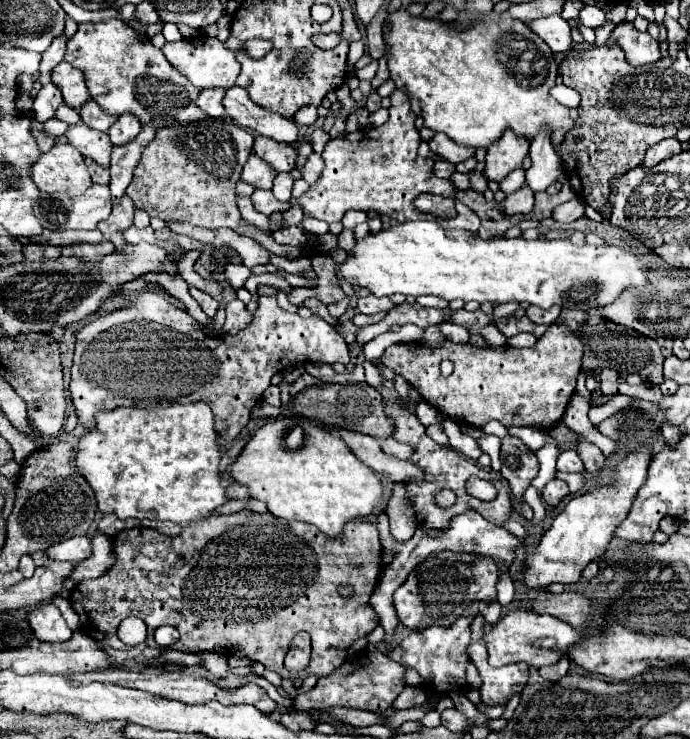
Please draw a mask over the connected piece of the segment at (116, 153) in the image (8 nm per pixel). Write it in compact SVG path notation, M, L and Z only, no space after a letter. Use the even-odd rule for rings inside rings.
M145 126L141 128L139 138L135 138L135 142L129 142L127 146L121 146L121 148L113 148L111 166L109 166L111 170L109 186L111 186L113 202L119 202L121 196L125 194L127 186L133 180L133 170L137 168L143 156L143 150L153 140L153 136L155 136L155 130L151 130L151 126Z

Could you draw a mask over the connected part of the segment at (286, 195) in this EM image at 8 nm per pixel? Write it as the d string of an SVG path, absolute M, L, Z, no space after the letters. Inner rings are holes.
M279 174L273 182L273 194L279 202L287 202L291 198L291 188L293 188L293 178L289 174Z

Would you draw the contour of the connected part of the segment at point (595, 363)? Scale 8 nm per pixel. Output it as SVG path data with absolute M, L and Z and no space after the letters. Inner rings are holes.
M561 310L557 324L563 324L573 330L573 334L583 342L583 368L613 368L619 374L637 372L647 384L661 384L663 382L663 354L657 340L643 336L631 328L619 326L595 310Z

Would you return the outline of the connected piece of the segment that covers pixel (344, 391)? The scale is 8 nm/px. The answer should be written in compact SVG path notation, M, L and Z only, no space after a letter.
M367 382L309 386L299 396L295 396L289 406L297 414L317 420L319 424L323 424L327 428L345 428L345 430L353 430L353 432L367 434L373 438L389 438L393 434L391 420L383 414L383 398Z

